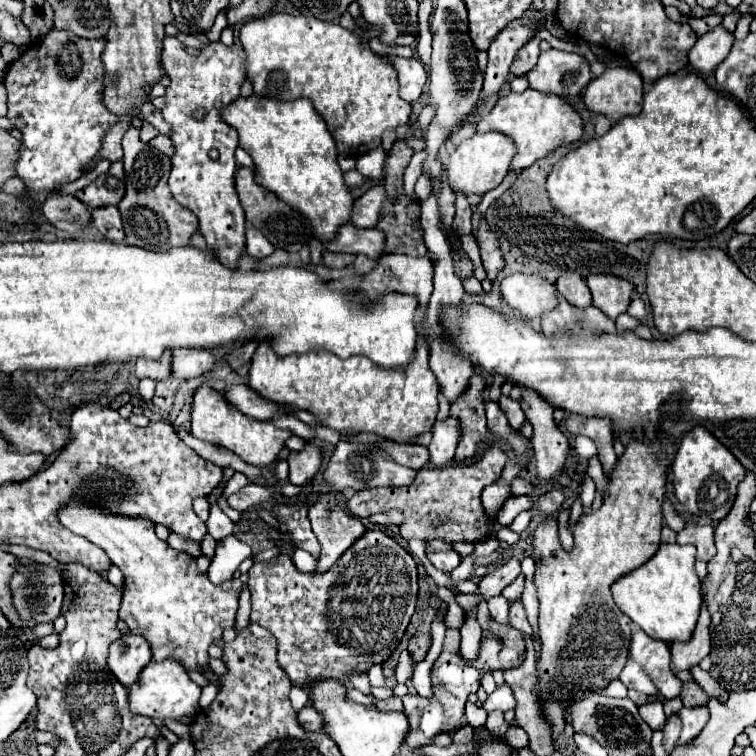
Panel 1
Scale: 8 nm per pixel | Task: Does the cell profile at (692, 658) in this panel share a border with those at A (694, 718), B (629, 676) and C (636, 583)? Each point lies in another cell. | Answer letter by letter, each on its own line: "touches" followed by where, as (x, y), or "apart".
A: apart
B: apart
C: touches (695, 624)

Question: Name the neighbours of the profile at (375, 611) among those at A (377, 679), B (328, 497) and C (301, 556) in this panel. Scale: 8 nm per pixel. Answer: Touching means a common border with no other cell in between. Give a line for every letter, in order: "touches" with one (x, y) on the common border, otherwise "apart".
A: touches (374, 664)
B: touches (340, 555)
C: touches (297, 568)

